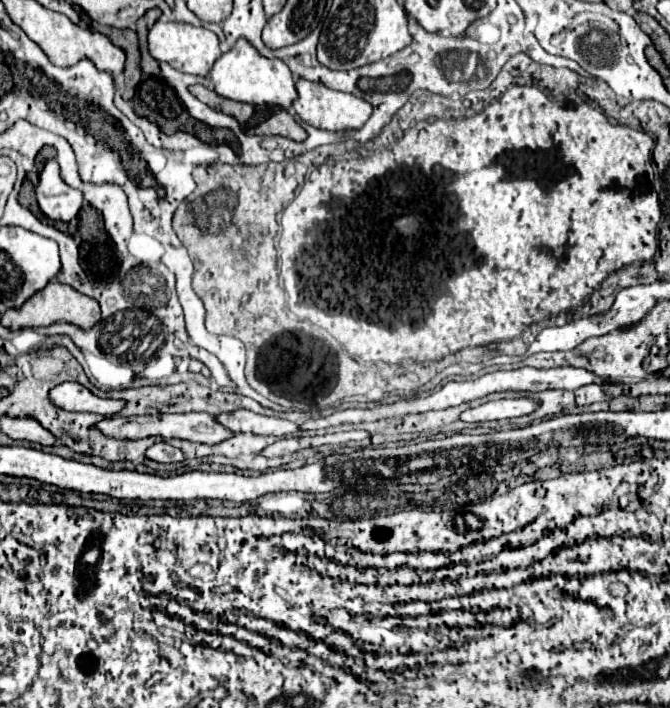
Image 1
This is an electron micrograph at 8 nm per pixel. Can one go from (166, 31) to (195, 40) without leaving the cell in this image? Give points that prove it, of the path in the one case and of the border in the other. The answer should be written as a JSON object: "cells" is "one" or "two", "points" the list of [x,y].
{"cells":"one","points":[[179,45]]}

